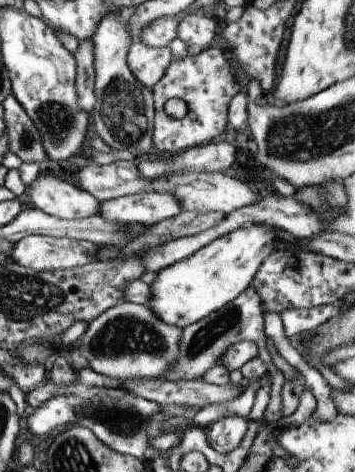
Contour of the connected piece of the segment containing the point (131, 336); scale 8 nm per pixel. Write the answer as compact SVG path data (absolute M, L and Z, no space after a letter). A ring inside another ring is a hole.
M123 300L96 317L76 344L98 374L122 380L156 378L176 361L182 335L182 328L167 325L147 305Z

